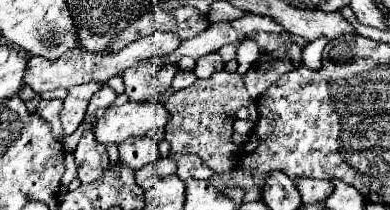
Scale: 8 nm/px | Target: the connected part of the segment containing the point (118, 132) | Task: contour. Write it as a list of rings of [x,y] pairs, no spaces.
[[[126,102],[104,112],[94,134],[100,144],[120,144],[130,136],[144,136],[150,130],[164,128],[170,120],[168,110],[156,102]]]

